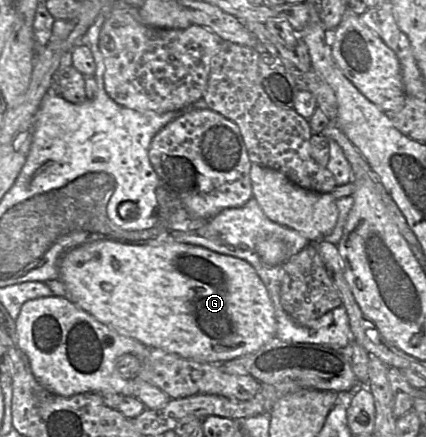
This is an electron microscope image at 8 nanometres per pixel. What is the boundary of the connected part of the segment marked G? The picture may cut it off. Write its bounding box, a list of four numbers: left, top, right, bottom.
[59,241,277,364]

